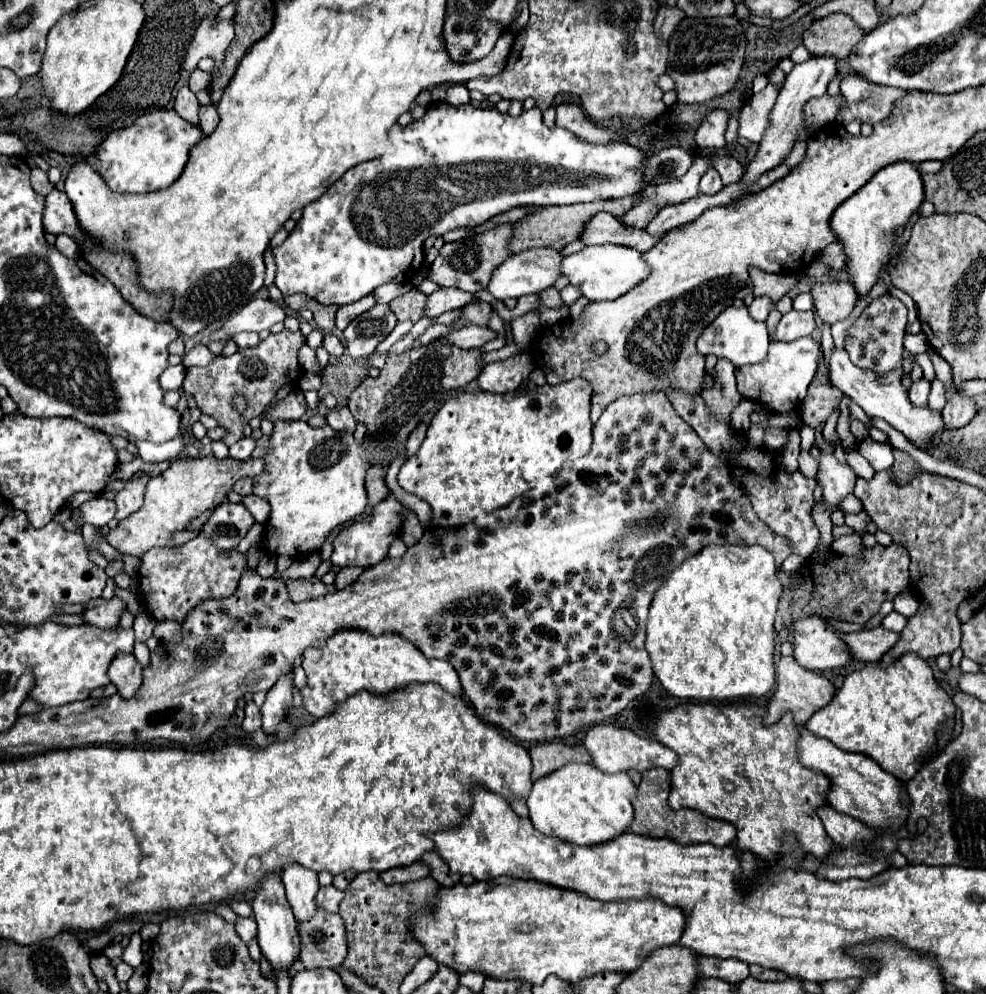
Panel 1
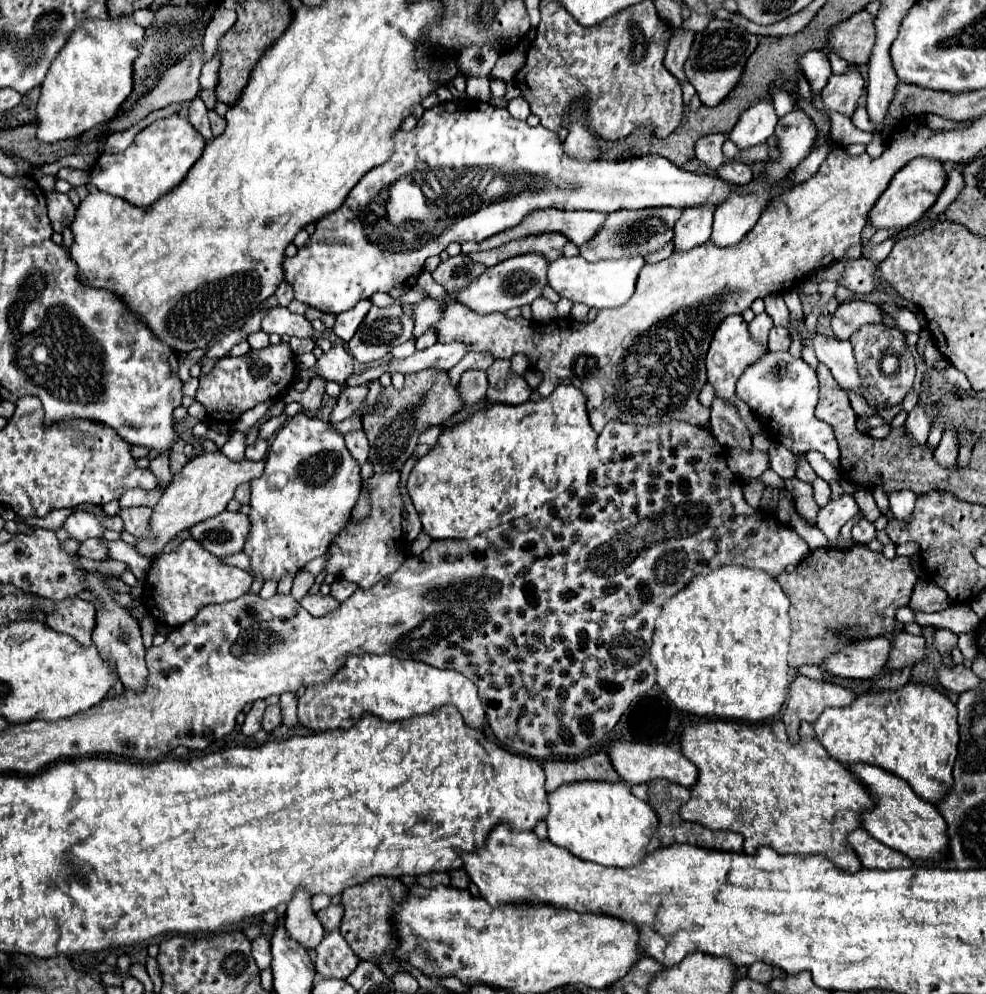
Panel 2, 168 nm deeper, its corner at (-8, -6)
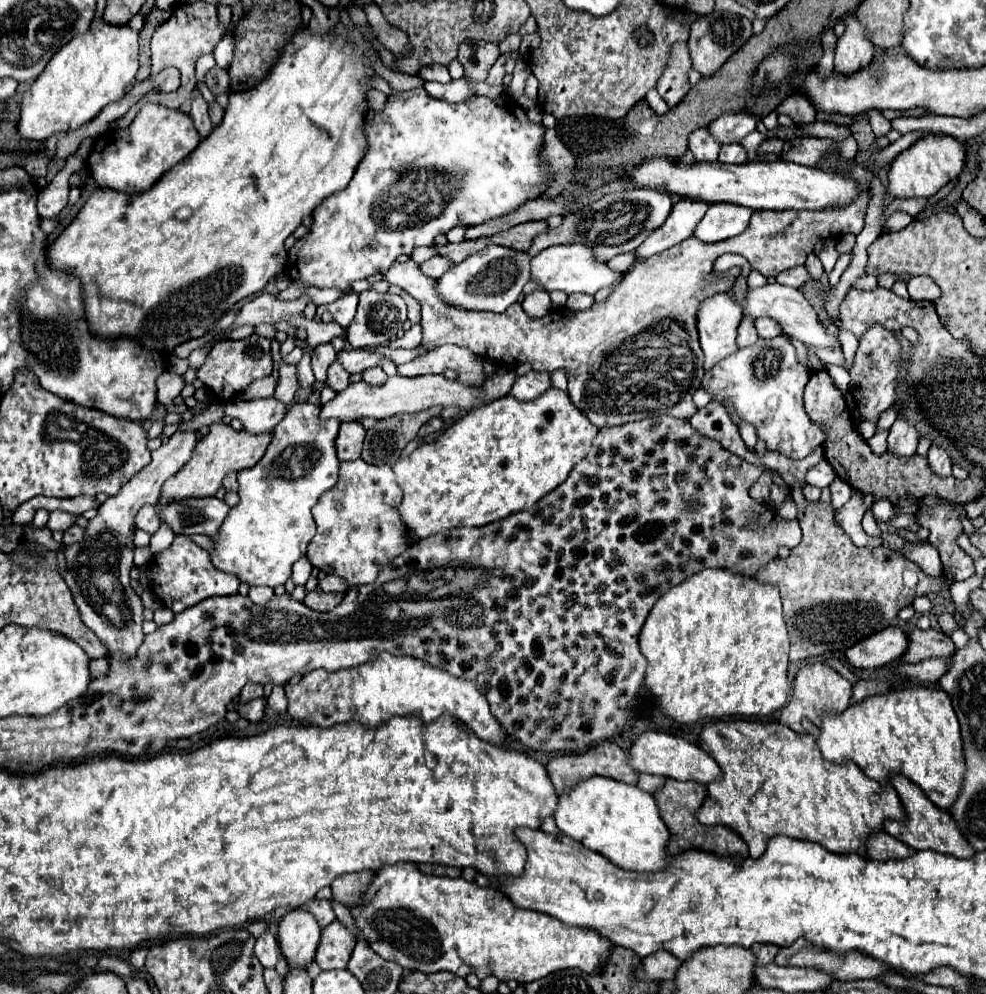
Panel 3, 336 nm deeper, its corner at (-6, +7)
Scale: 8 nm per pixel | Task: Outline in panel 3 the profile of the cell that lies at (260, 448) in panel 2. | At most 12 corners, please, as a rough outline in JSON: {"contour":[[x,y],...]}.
{"contour":[[274,397],[226,403],[248,433],[270,433],[286,413]]}

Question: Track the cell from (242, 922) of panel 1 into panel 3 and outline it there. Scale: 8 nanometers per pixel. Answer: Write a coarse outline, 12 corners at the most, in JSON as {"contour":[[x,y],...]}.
{"contour":[[268,931],[256,939],[254,953],[264,967],[278,961],[276,937]]}

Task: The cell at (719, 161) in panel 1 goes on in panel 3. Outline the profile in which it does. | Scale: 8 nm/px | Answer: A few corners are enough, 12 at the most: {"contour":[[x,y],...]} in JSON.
{"contour":[[740,143],[724,145],[718,161],[746,163],[746,149]]}

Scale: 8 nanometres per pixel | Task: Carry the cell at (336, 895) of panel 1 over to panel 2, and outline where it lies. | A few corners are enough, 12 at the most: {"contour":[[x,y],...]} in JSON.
{"contour":[[330,904],[316,916],[326,932],[338,930],[342,920],[340,904]]}

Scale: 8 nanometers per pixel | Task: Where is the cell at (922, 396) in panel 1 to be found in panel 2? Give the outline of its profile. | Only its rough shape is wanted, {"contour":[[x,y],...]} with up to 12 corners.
{"contour":[[916,406],[904,422],[912,444],[924,446],[930,420],[922,406]]}

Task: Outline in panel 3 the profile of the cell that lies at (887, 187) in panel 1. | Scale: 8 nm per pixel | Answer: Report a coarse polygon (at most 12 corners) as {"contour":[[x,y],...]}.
{"contour":[[928,135],[888,171],[892,199],[932,197],[964,167],[964,147]]}

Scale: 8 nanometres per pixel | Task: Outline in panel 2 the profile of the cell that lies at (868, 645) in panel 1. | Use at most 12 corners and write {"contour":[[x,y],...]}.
{"contour":[[900,632],[892,640],[890,670],[926,658],[924,636]]}

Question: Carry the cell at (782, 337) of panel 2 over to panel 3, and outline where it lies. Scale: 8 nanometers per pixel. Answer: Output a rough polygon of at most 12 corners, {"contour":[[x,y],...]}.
{"contour":[[770,317],[756,319],[762,339],[782,335],[782,327]]}

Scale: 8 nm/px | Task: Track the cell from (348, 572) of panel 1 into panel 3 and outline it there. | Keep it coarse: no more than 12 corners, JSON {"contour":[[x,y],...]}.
{"contour":[[326,575],[318,585],[322,591],[344,593],[348,583],[338,575]]}

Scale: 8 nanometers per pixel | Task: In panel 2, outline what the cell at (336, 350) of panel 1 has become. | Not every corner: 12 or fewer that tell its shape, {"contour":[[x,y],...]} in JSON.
{"contour":[[334,346],[315,368],[326,380],[346,386],[354,358]]}

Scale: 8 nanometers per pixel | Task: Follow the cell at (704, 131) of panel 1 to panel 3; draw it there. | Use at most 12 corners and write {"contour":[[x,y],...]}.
{"contour":[[708,127],[688,137],[696,161],[716,161],[722,143]]}

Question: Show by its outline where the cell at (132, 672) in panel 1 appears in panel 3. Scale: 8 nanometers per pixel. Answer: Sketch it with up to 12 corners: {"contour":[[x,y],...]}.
{"contour":[[194,431],[152,451],[64,549],[82,621],[108,653],[144,641],[130,587],[134,515],[190,459]]}

